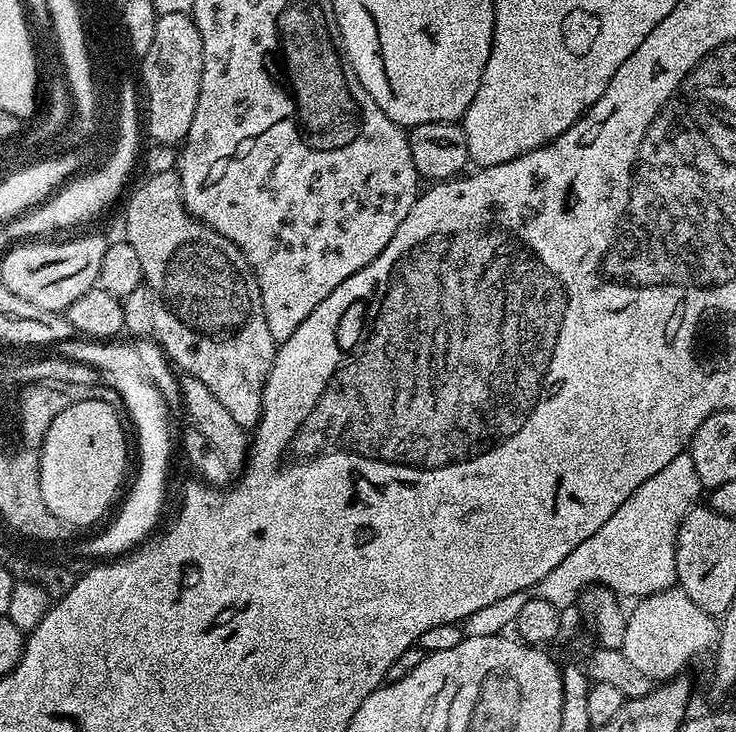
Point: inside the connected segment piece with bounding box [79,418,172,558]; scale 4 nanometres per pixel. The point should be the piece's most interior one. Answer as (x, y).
(141, 511)

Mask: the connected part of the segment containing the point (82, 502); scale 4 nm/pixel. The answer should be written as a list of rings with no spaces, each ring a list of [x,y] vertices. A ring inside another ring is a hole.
[[[100,400],[68,402],[64,406],[48,423],[38,448],[42,498],[46,506],[50,506],[50,514],[63,520],[65,525],[92,524],[111,506],[112,499],[124,480],[124,467],[128,464],[128,444],[124,441],[124,428],[120,425],[122,416],[114,410],[114,406]]]

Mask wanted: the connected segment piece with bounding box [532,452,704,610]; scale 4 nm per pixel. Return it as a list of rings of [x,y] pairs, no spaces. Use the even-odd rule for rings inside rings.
[[[685,452],[678,455],[665,467],[658,470],[653,477],[646,479],[642,485],[634,490],[589,538],[566,554],[558,565],[550,570],[546,577],[537,582],[532,589],[533,595],[550,602],[551,605],[561,610],[567,610],[579,601],[581,591],[589,587],[593,582],[600,583],[603,587],[611,589],[616,595],[627,598],[643,598],[650,593],[664,592],[668,588],[675,587],[677,578],[677,534],[681,528],[686,513],[697,500],[700,492],[702,494],[703,484],[698,478],[698,472],[694,467],[691,453]]]

